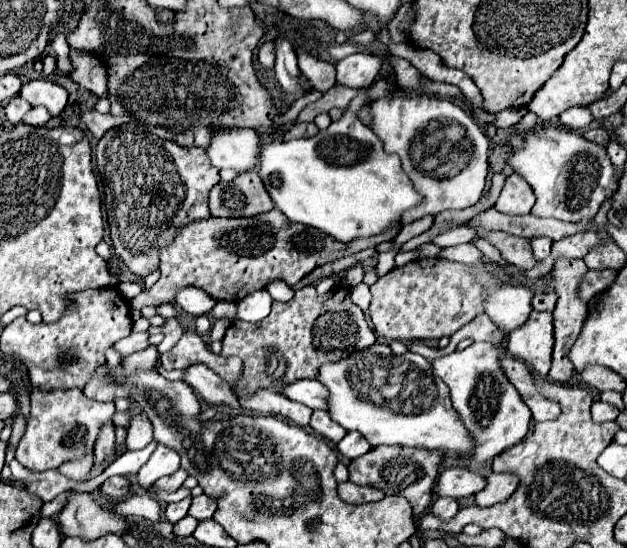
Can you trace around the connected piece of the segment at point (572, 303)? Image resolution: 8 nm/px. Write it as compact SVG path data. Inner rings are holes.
M557 259L555 267L553 267L553 289L557 293L557 305L555 305L555 311L553 311L553 325L555 325L555 347L553 347L553 367L547 375L549 381L555 381L555 383L569 383L571 377L575 375L575 369L573 369L573 363L569 361L569 349L573 347L577 335L581 333L583 325L585 325L585 317L589 315L589 307L587 307L587 301L583 301L579 297L579 287L583 283L583 277L585 273L589 271L589 267L585 265L583 259Z

